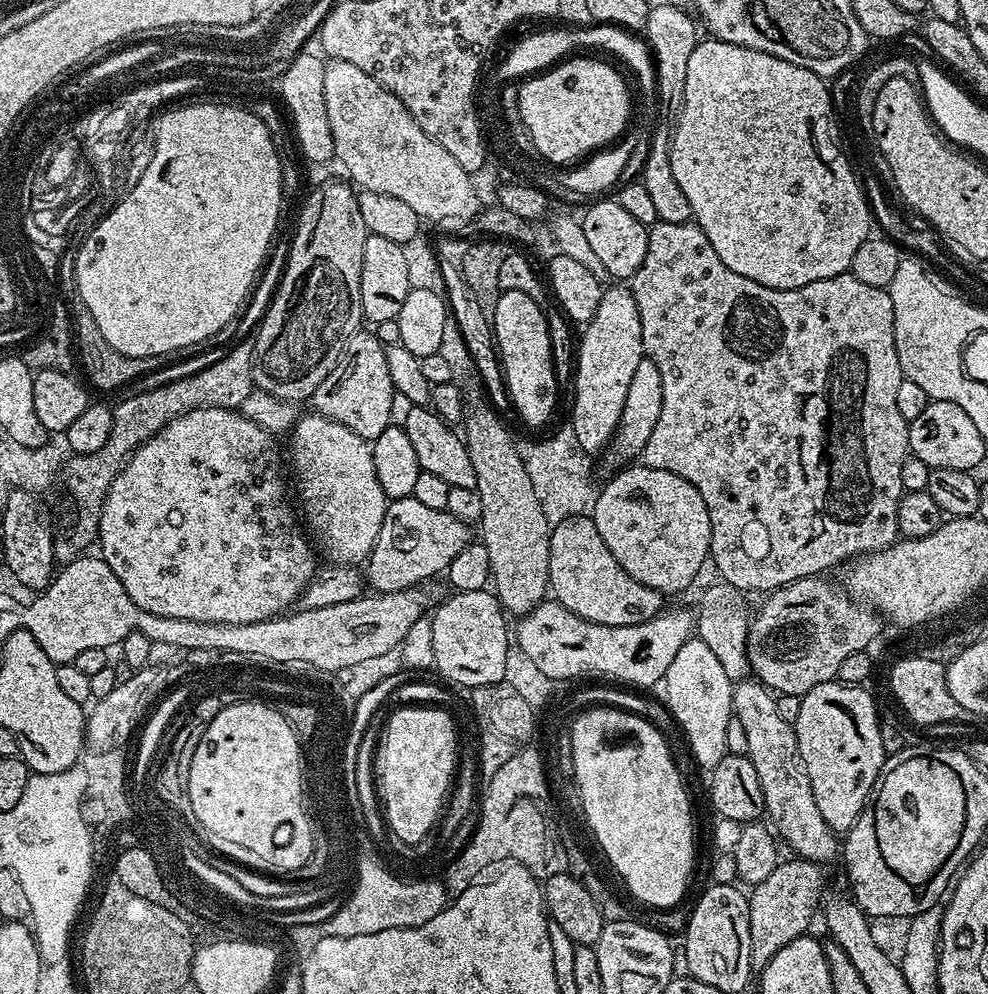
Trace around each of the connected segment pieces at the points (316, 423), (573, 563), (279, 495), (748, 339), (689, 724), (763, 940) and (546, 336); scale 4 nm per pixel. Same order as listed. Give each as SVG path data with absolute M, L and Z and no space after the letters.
M315 414L301 415L290 433L290 439L292 460L296 463L296 480L300 483L300 508L308 519L306 528L315 547L322 556L324 551L324 556L328 559L325 561L333 565L359 565L372 552L374 542L378 538L378 530L382 530L382 518L386 514L389 501L374 470L371 443L363 440L354 430Z
M591 516L566 518L550 528L550 566L548 567L548 587L551 599L557 600L570 614L578 614L578 618L586 618L586 622L598 622L602 626L634 626L647 620L653 620L665 607L665 597L655 592L650 586L642 586L622 566L618 566L618 558L610 554L608 547L602 542L602 534L598 534L596 523Z
M195 408L170 421L156 436L152 436L129 455L124 468L114 478L104 499L104 509L98 533L99 555L102 556L114 574L118 576L126 594L144 611L161 615L162 618L182 618L206 623L256 623L270 620L287 613L299 601L305 588L318 570L317 553L306 535L305 529L296 525L292 508L284 497L280 485L280 452L271 432L250 422L238 410L230 408Z
M665 220L649 227L646 258L642 258L642 266L638 266L638 270L632 275L630 287L642 322L642 346L645 357L650 362L654 362L662 378L662 414L658 414L658 423L650 434L650 442L646 442L642 453L642 462L648 468L670 470L670 474L678 474L678 478L686 478L686 482L690 482L690 486L694 486L694 490L698 490L698 494L702 494L702 502L706 502L706 510L712 519L710 560L713 565L716 563L716 568L720 571L719 579L723 583L739 588L745 594L751 594L751 592L771 594L778 588L792 584L795 580L801 580L807 576L820 576L827 573L824 572L827 568L838 567L837 569L839 569L841 565L855 557L866 556L870 552L881 552L884 548L896 543L900 536L898 502L905 493L902 486L902 462L910 455L908 451L908 425L910 422L906 418L902 418L902 414L898 410L898 386L902 386L905 379L902 374L902 366L898 362L898 350L894 346L894 302L890 302L887 288L866 286L866 282L858 282L858 278L854 278L851 274L822 278L818 282L810 282L806 286L791 288L790 290L767 288L750 278L742 278L742 274L734 274L734 270L730 270L730 266L726 266L726 262L722 262L722 258L718 258L718 254L714 254L714 246L710 246L710 238L706 238L706 234L702 234L702 230L696 223L679 224Z
M698 636L682 644L670 667L664 675L665 707L673 721L681 728L695 762L704 771L710 772L728 753L726 752L726 725L733 719L733 681L726 674L724 666L711 653L710 646Z
M799 858L791 859L788 862L784 860L777 864L773 873L765 881L753 885L748 894L748 909L750 910L750 958L752 969L756 972L763 971L771 958L778 954L779 950L782 950L794 938L805 935L811 929L809 926L820 900L820 890L824 886L821 865Z
M519 290L501 292L498 306L494 306L492 330L500 366L504 369L504 383L508 385L508 398L511 407L532 428L540 428L552 416L556 408L556 368L552 365L552 332L548 329L548 320L544 317L545 309L534 298L521 294Z

